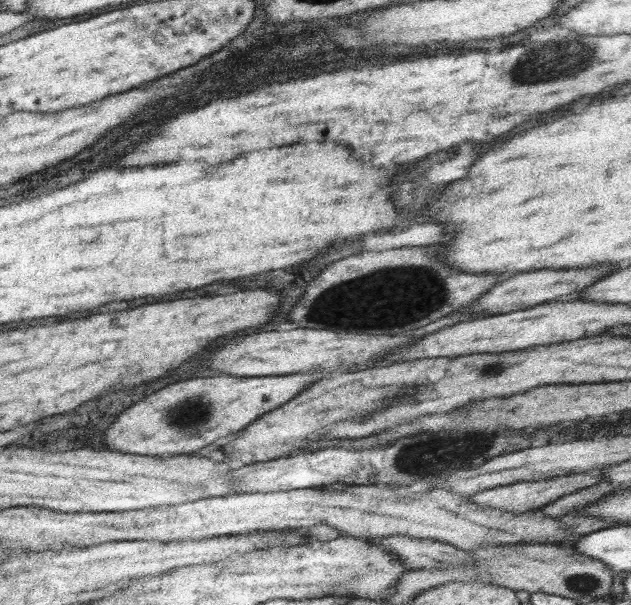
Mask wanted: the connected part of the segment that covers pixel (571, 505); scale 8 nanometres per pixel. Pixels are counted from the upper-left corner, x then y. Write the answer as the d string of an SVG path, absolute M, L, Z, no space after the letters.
M602 481L602 483L597 486L587 487L586 489L563 495L547 503L544 507L541 507L541 512L558 518L566 514L572 514L575 509L579 509L579 507L583 507L583 505L594 503L605 497L608 489L609 486L607 483Z

